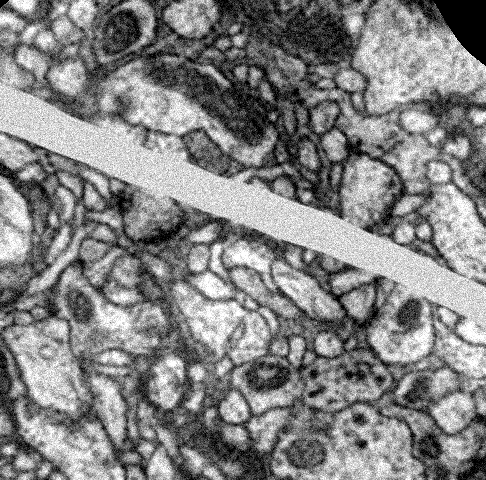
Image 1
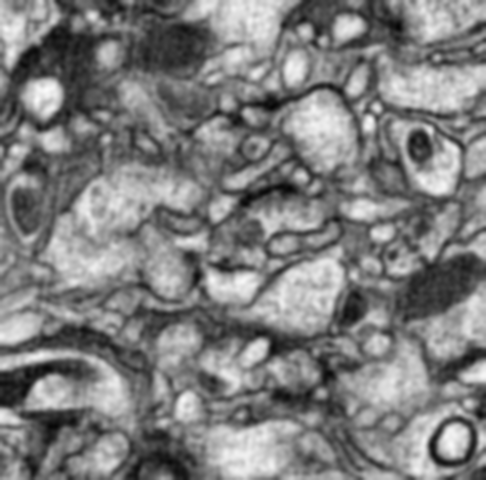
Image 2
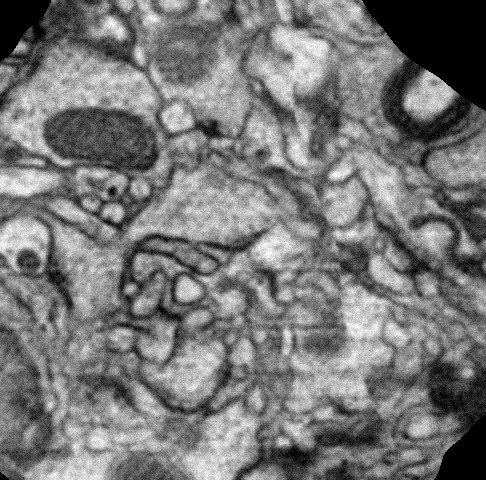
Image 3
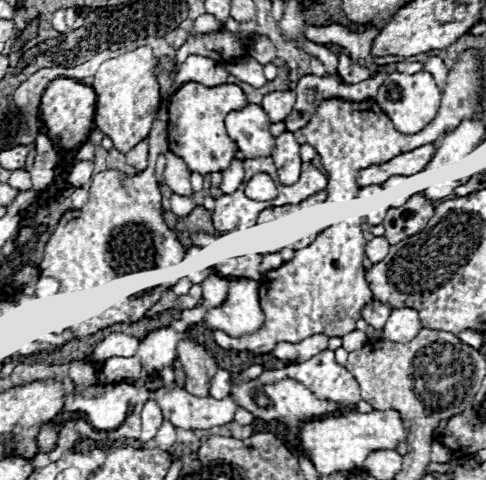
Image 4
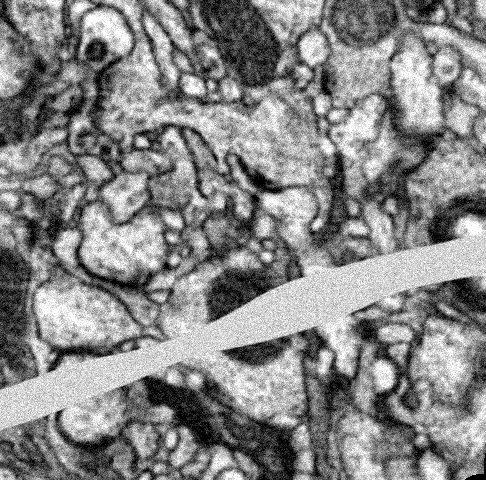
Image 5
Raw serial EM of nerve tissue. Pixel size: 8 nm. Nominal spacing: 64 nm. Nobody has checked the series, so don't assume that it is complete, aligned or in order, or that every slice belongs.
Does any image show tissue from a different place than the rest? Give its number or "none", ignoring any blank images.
none

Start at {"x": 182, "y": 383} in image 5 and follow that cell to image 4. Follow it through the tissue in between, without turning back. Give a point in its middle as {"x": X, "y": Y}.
{"x": 79, "y": 173}

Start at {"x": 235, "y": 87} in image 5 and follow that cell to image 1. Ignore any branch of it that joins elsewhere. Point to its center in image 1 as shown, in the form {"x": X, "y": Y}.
{"x": 297, "y": 347}

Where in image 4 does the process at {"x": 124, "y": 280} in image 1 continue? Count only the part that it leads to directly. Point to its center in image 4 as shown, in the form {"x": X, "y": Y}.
{"x": 200, "y": 365}

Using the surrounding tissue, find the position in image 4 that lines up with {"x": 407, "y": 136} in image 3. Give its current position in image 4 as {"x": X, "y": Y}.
{"x": 198, "y": 460}

